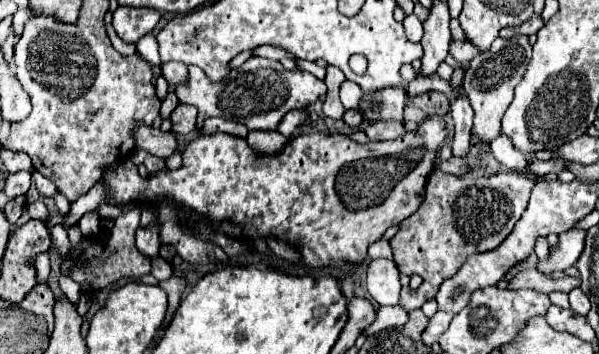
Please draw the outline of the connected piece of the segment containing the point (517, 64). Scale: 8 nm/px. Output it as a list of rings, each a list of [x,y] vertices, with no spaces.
[[[498,37],[498,41],[494,41],[494,45],[488,51],[472,59],[464,77],[464,91],[474,109],[472,135],[476,141],[488,145],[500,135],[500,119],[514,99],[514,87],[520,83],[526,65],[530,61],[528,59],[530,55],[532,55],[532,47],[526,37],[512,37],[512,39]]]

